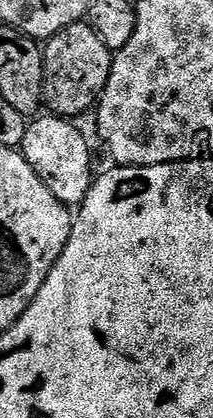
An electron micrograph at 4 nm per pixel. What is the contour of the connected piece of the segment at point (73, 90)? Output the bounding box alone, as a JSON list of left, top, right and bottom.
[42,21,112,117]

